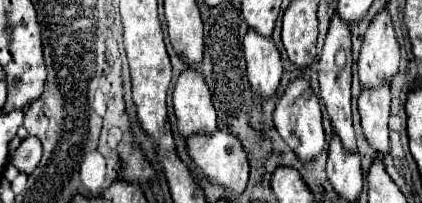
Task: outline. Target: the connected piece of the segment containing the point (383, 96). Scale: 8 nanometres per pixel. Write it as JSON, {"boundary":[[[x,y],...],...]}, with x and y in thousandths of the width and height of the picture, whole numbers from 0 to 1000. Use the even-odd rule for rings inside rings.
{"boundary":[[[908,404],[893,433],[855,424],[851,463],[855,621],[874,709],[893,739],[903,778],[912,768],[912,749],[922,749],[922,631],[917,631],[922,502],[927,502],[927,453],[917,404]]]}

